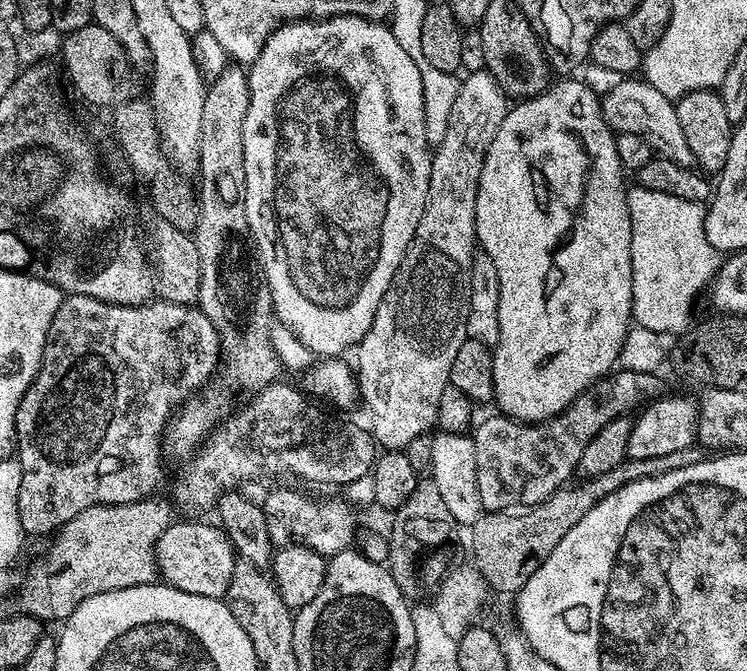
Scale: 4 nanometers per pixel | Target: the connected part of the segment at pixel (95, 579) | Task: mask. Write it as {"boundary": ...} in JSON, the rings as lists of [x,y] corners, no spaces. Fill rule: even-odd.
{"boundary":[[[145,498],[129,504],[95,504],[82,510],[82,514],[70,518],[70,522],[59,529],[55,537],[57,540],[45,550],[44,557],[29,570],[28,581],[21,588],[19,585],[20,597],[16,604],[20,608],[17,609],[41,622],[63,622],[74,614],[74,610],[78,610],[78,606],[82,606],[82,602],[86,602],[86,598],[94,598],[94,594],[106,594],[110,590],[126,590],[130,586],[153,583],[158,576],[156,543],[174,522],[173,505],[156,499]]]}

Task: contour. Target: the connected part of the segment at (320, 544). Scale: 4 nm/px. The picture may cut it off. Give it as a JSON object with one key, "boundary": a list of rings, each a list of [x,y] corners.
{"boundary":[[[276,490],[269,493],[267,533],[273,547],[285,548],[288,545],[306,545],[325,558],[351,547],[355,541],[356,516],[350,505],[342,500],[328,498],[321,503],[312,497],[294,490]]]}

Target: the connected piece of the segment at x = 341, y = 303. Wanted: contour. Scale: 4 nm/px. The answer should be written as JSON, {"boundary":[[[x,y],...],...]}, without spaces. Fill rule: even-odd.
{"boundary":[[[331,16],[328,20],[309,18],[281,24],[279,28],[275,28],[269,34],[268,40],[258,54],[258,58],[247,69],[247,74],[248,85],[250,86],[250,104],[246,106],[246,120],[242,122],[242,150],[244,151],[244,165],[246,166],[244,209],[246,210],[248,225],[252,231],[252,237],[256,239],[256,250],[264,269],[264,276],[268,279],[268,285],[270,286],[272,310],[275,319],[284,323],[297,336],[298,342],[302,342],[302,345],[306,346],[309,351],[320,358],[336,358],[344,354],[347,348],[348,351],[355,349],[361,338],[366,334],[366,330],[370,330],[370,322],[374,322],[374,314],[378,314],[378,302],[382,302],[382,298],[386,294],[386,290],[390,286],[390,282],[394,278],[394,274],[398,270],[398,266],[402,262],[410,242],[414,238],[414,230],[418,230],[418,222],[422,218],[422,210],[428,201],[433,149],[429,145],[428,135],[426,134],[426,110],[422,102],[422,74],[418,70],[414,58],[410,58],[410,54],[406,54],[406,50],[402,50],[402,42],[398,42],[398,38],[394,38],[391,27],[387,23],[378,20],[367,20],[361,16]]]}

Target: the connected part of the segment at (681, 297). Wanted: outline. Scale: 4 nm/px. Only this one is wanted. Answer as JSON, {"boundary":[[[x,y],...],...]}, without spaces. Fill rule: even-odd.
{"boundary":[[[640,185],[628,188],[627,210],[631,222],[631,296],[632,316],[639,328],[654,330],[661,336],[681,335],[691,325],[690,316],[696,298],[711,285],[723,265],[723,255],[705,236],[705,207],[672,194],[646,190]]]}

